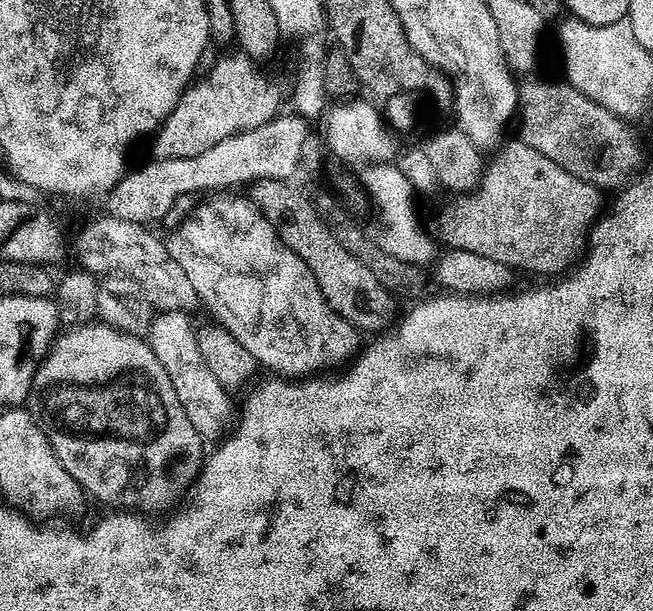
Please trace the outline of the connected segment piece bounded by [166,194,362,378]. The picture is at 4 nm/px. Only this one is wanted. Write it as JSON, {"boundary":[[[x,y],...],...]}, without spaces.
{"boundary":[[[216,194],[213,200],[208,200],[205,204],[197,203],[188,216],[185,217],[180,224],[175,225],[171,229],[172,233],[166,236],[166,243],[170,254],[178,262],[178,266],[182,266],[182,270],[186,270],[186,278],[190,278],[190,286],[194,286],[197,301],[201,305],[208,307],[208,312],[213,316],[211,318],[217,325],[220,325],[230,334],[234,336],[249,351],[256,360],[257,365],[261,369],[269,368],[269,373],[275,374],[280,378],[308,378],[313,374],[320,374],[323,368],[332,368],[328,370],[336,370],[341,366],[347,365],[349,361],[357,355],[358,349],[361,347],[361,333],[348,320],[344,320],[339,313],[332,311],[327,304],[326,298],[323,297],[322,290],[319,289],[318,282],[315,281],[314,274],[307,268],[307,263],[302,260],[289,246],[283,244],[282,238],[277,232],[277,227],[267,221],[260,212],[257,211],[256,205],[249,199],[242,200],[238,196],[220,196],[224,194]]]}

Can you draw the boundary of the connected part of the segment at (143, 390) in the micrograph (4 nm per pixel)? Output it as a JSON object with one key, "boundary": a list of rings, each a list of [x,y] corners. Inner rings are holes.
{"boundary":[[[89,322],[72,326],[57,335],[54,347],[36,367],[30,393],[30,411],[36,423],[46,434],[54,454],[62,462],[64,469],[80,483],[81,489],[87,495],[89,492],[94,499],[101,500],[104,504],[120,504],[116,506],[123,506],[128,510],[136,509],[144,514],[164,514],[169,511],[167,508],[183,494],[184,487],[187,484],[189,487],[193,483],[194,477],[200,473],[202,457],[205,455],[206,448],[200,445],[203,444],[202,438],[198,434],[198,430],[194,430],[194,422],[190,422],[190,418],[186,418],[186,410],[182,410],[182,402],[178,402],[178,394],[174,394],[174,386],[170,386],[170,378],[166,374],[162,362],[154,354],[151,343],[139,336],[131,336],[129,332],[120,332],[117,328],[111,328],[106,323]]]}

